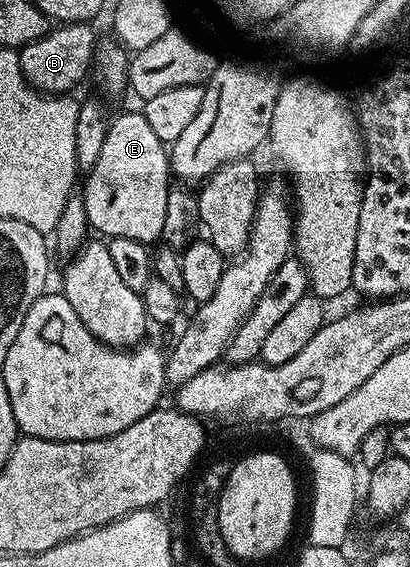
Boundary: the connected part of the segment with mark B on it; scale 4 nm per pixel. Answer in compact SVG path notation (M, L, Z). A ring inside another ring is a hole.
M86 23L55 25L37 41L18 48L21 73L27 84L46 96L66 95L74 92L74 87L86 77L87 70L92 70L93 67L93 58L97 53L93 27Z

